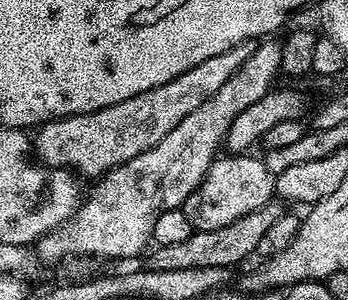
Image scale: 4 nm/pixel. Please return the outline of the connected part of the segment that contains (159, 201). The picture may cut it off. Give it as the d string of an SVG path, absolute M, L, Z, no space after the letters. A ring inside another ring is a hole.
M263 40L256 45L255 51L239 63L237 72L213 92L205 100L205 104L200 104L195 111L189 112L169 136L165 136L153 148L141 152L141 156L133 156L120 166L114 166L111 171L94 183L91 195L84 197L75 210L75 215L63 225L51 230L39 239L37 243L37 257L40 263L59 262L66 254L84 254L87 258L139 258L148 249L151 242L153 224L157 222L157 216L166 210L178 210L182 207L183 201L195 191L201 184L201 180L209 172L211 163L215 161L217 153L224 145L229 132L229 124L239 115L244 108L249 108L249 104L261 100L276 85L275 77L281 74L281 45L275 40Z

